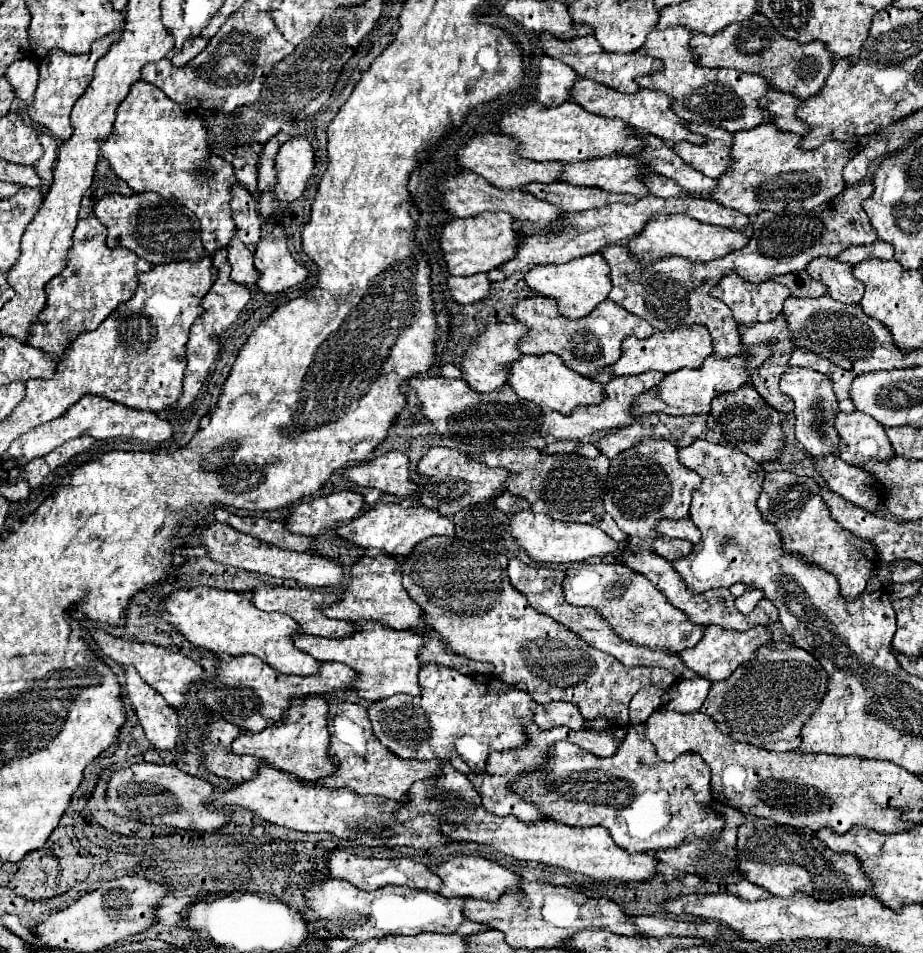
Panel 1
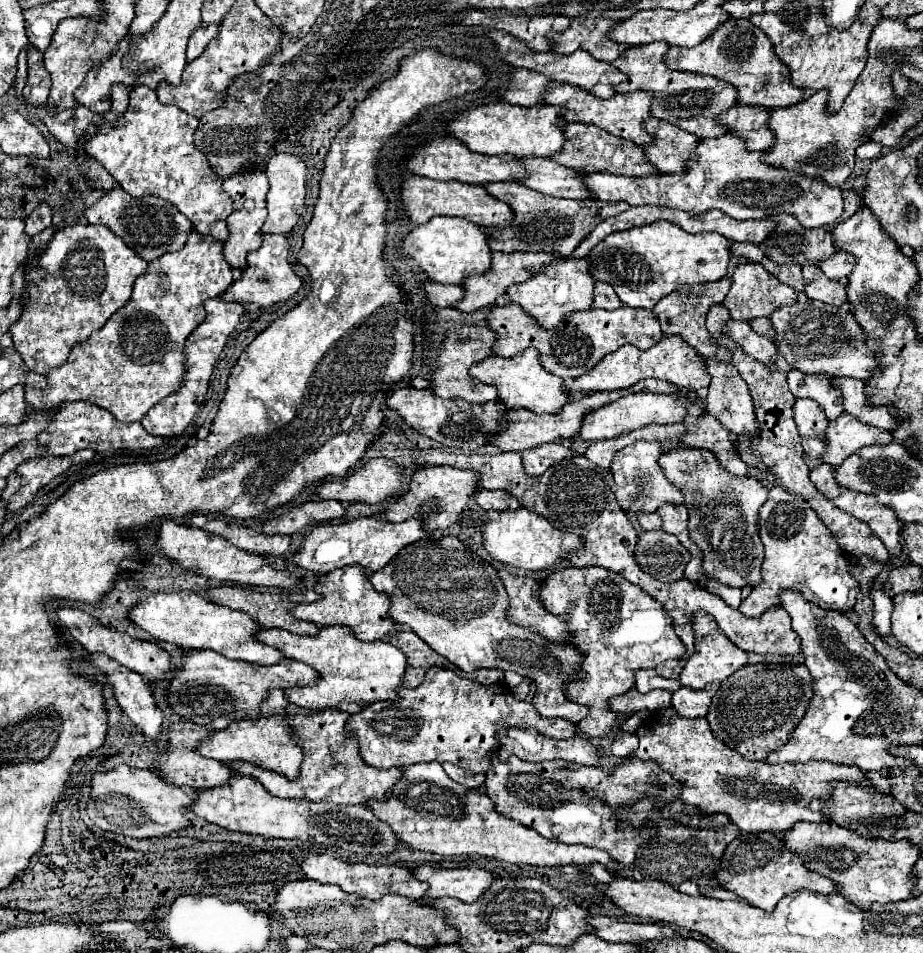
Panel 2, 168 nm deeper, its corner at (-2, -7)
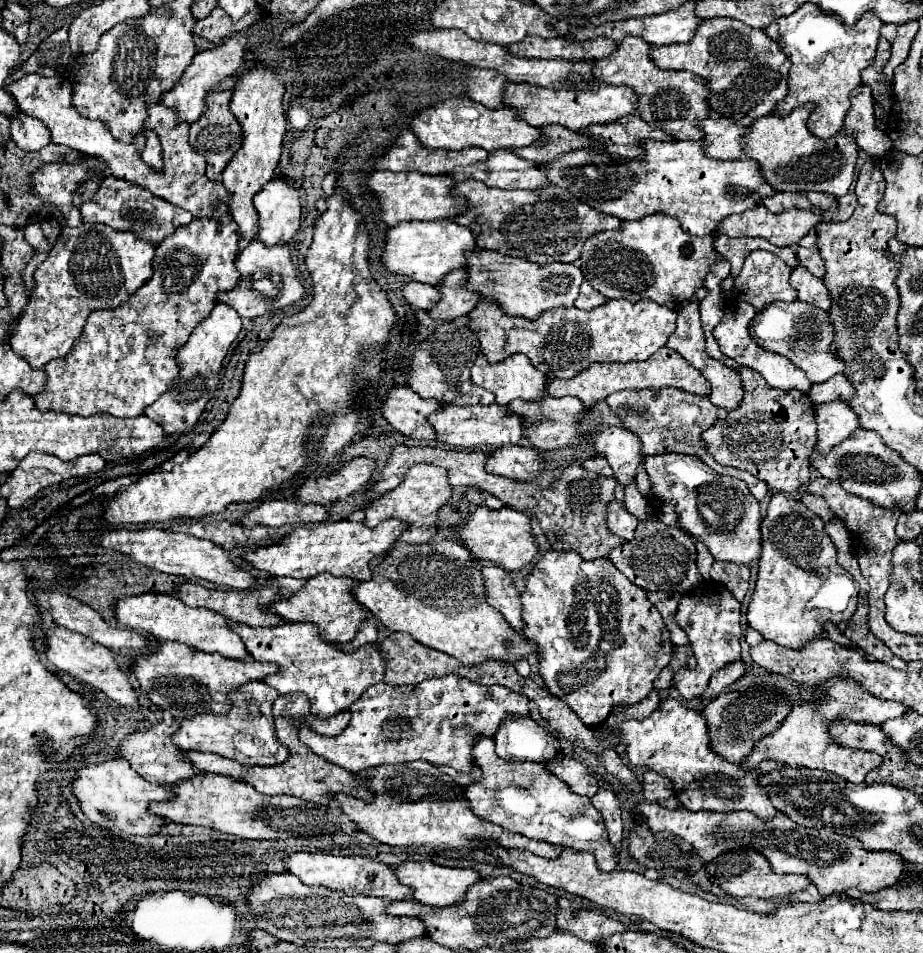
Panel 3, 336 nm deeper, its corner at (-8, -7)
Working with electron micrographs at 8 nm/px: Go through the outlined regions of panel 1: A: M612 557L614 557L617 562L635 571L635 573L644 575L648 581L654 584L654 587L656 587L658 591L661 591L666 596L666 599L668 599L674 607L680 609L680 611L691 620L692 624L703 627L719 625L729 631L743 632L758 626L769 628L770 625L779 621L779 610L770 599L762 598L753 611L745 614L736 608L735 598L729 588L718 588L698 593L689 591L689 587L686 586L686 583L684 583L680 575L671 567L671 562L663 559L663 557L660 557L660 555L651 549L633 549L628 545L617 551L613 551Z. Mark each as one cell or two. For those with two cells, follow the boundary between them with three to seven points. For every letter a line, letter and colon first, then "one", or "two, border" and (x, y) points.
A: one

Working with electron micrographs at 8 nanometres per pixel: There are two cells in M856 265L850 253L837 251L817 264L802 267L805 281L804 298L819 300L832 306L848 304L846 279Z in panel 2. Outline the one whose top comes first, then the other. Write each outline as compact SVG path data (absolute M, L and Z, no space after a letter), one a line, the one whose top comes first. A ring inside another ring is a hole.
M837 251L830 258L818 264L826 277L831 280L846 281L848 275L856 265L856 258L850 253Z
M817 264L803 266L802 277L805 281L804 298L819 300L832 306L848 304L846 281L831 280Z

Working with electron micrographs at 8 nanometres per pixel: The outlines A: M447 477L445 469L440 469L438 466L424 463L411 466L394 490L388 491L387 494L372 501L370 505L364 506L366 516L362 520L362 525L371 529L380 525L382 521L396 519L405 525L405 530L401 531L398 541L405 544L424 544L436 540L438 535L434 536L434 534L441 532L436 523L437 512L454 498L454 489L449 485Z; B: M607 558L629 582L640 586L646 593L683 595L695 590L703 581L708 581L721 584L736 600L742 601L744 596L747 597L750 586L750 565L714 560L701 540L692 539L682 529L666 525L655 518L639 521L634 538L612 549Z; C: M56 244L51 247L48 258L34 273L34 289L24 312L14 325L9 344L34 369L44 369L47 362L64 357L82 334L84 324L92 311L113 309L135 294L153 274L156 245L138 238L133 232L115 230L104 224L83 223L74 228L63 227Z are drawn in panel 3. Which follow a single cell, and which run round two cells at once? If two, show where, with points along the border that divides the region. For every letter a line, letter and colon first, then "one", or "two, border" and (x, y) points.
A: one
B: two, border (694, 539), (696, 566), (703, 580)
C: one

